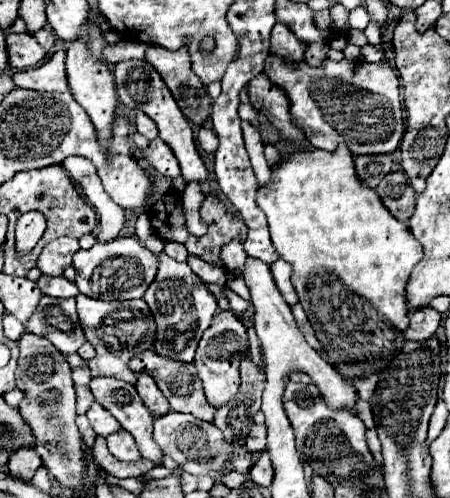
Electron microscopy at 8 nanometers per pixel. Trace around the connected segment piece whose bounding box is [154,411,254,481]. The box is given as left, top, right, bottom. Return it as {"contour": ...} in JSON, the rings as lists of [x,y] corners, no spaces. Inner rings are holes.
{"contour":[[[170,411],[164,415],[164,419],[154,421],[154,439],[164,451],[164,455],[172,457],[186,473],[202,477],[210,475],[214,481],[222,479],[220,471],[238,471],[238,473],[250,473],[254,467],[254,461],[250,459],[250,451],[244,445],[230,443],[222,437],[222,431],[214,423],[204,423],[196,419],[194,415],[184,415],[184,413],[174,413]]]}

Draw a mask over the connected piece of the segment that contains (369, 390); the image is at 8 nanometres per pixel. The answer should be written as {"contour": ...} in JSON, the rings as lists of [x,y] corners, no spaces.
{"contour":[[[374,373],[372,377],[362,377],[362,379],[354,379],[354,389],[358,391],[360,399],[370,402],[372,395],[376,390],[378,383],[378,373]]]}

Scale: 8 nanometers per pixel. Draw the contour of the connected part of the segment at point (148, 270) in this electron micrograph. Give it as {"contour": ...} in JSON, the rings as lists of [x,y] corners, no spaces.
{"contour":[[[114,239],[110,243],[96,243],[92,249],[88,251],[78,251],[74,255],[74,269],[78,271],[76,275],[76,287],[80,289],[80,293],[92,297],[92,299],[104,299],[104,301],[126,301],[126,299],[140,299],[146,289],[150,287],[150,283],[156,279],[156,271],[158,271],[158,259],[142,245],[138,243],[138,239]]]}

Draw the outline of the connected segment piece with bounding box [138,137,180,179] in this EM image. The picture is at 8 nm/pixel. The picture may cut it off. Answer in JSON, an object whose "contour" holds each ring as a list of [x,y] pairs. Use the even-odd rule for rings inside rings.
{"contour":[[[160,137],[152,139],[146,149],[138,151],[138,155],[144,157],[152,167],[156,167],[162,175],[166,175],[170,179],[174,179],[174,177],[180,175],[178,159],[174,157],[174,153],[170,151],[170,147]]]}

